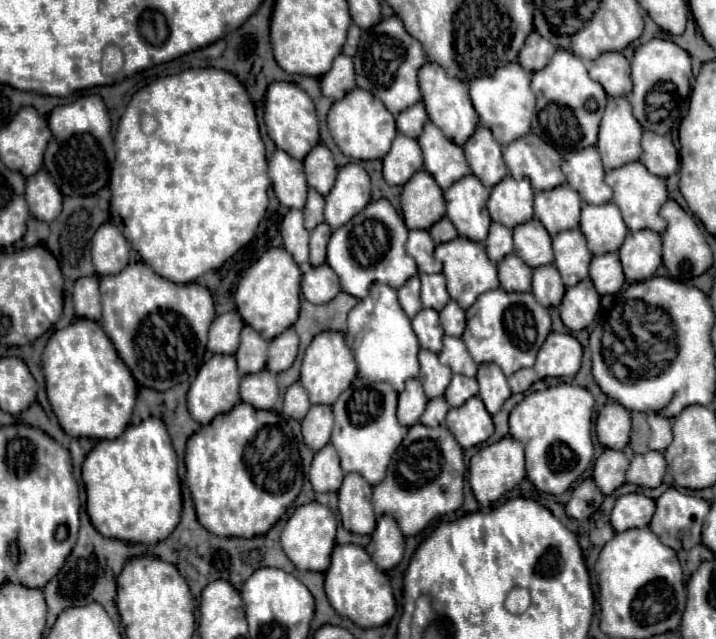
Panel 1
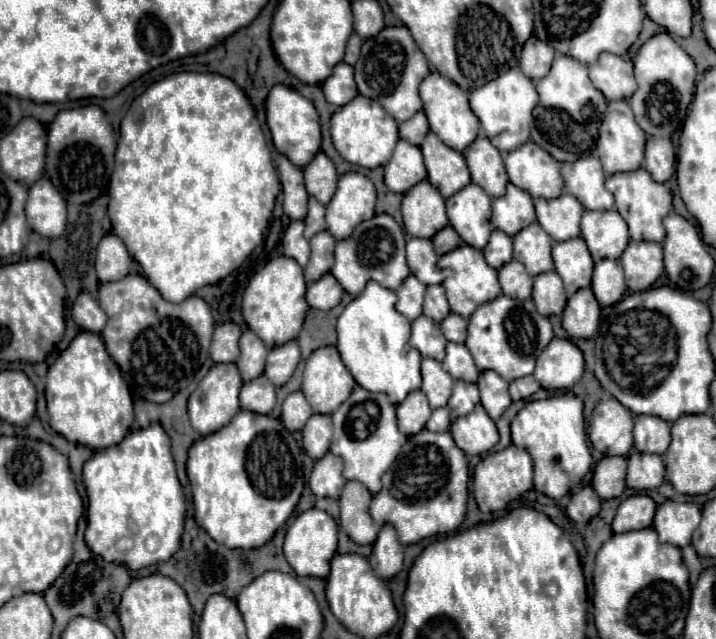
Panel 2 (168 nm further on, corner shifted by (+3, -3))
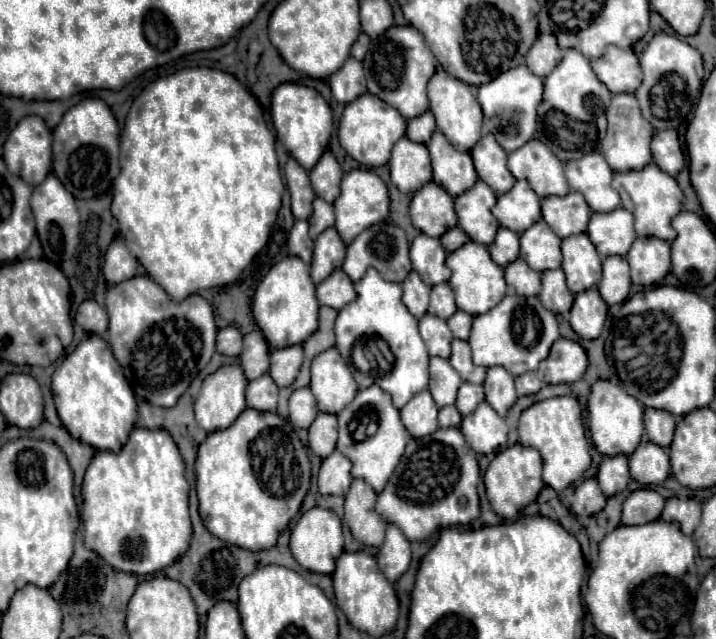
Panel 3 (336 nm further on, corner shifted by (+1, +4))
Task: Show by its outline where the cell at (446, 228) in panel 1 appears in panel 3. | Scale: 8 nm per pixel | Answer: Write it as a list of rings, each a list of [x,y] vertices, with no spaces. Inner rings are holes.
[[[454,227],[452,231],[448,231],[448,235],[440,237],[440,241],[442,241],[442,247],[448,253],[452,253],[452,251],[460,249],[464,243],[468,243],[468,235],[464,235],[464,231],[460,231],[460,227]]]

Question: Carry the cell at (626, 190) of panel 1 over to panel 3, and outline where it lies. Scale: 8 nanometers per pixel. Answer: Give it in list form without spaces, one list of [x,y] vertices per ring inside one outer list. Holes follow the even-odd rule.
[[[650,163],[644,167],[644,171],[626,171],[626,173],[614,173],[612,187],[618,191],[622,199],[622,207],[632,211],[636,219],[636,233],[638,237],[658,237],[664,241],[672,241],[676,233],[672,231],[672,217],[676,217],[682,211],[684,193],[678,187],[676,179],[668,173],[660,171],[656,163]]]

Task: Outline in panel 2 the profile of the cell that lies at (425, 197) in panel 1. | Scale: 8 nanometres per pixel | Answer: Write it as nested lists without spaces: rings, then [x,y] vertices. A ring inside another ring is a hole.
[[[422,180],[412,186],[402,200],[402,218],[404,230],[408,236],[432,238],[442,226],[448,224],[444,198],[430,186],[430,182]]]

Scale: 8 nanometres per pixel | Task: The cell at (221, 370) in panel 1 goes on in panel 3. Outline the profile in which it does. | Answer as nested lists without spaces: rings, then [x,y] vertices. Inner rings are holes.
[[[224,365],[208,375],[194,405],[198,425],[206,433],[230,427],[246,409],[246,385],[248,379],[244,379],[240,365]]]

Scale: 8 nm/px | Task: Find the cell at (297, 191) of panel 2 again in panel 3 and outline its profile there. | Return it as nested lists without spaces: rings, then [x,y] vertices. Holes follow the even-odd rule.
[[[288,159],[286,167],[284,167],[284,175],[286,175],[286,185],[292,197],[292,213],[296,219],[308,219],[312,215],[312,201],[314,201],[314,191],[308,183],[308,173],[304,171],[304,167],[300,167],[296,163],[296,159]]]

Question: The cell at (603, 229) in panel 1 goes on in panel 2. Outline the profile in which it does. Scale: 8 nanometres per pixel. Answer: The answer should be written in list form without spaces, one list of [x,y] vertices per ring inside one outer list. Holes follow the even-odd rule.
[[[614,208],[604,212],[586,210],[580,228],[594,262],[600,262],[602,258],[620,258],[626,248],[626,222],[622,222],[622,216]]]

